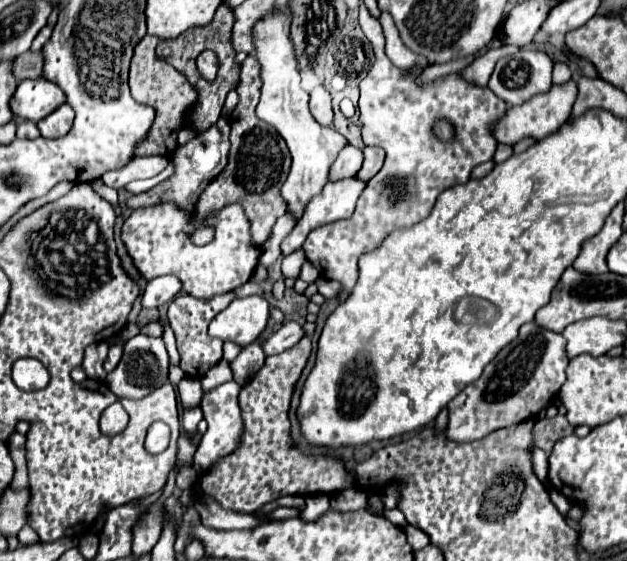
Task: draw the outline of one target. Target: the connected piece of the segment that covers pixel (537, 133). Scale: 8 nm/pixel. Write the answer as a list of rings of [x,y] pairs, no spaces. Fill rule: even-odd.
[[[568,81],[564,85],[552,85],[550,91],[534,95],[532,99],[528,99],[520,107],[510,107],[506,111],[506,117],[502,117],[500,121],[494,123],[494,127],[492,127],[494,139],[498,143],[504,143],[504,145],[510,145],[512,147],[518,141],[528,139],[528,137],[530,139],[542,139],[548,133],[554,133],[564,121],[570,119],[570,113],[572,113],[572,105],[576,101],[576,95],[578,95],[578,89],[574,89],[574,81]]]

